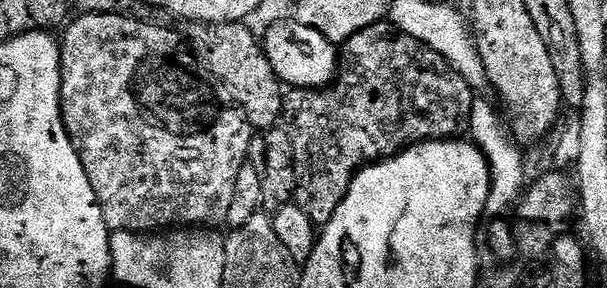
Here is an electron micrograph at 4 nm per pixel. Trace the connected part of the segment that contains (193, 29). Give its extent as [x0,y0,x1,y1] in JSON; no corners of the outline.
[178,22,284,126]

